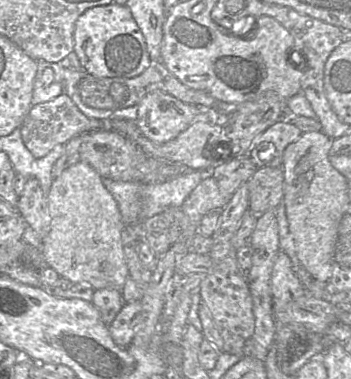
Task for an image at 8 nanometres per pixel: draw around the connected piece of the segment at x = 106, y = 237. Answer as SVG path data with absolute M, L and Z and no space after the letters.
M80 160L53 179L46 196L50 228L40 243L46 265L62 278L87 284L93 289L122 290L129 278L123 250L123 229L117 202L106 189L100 174Z

